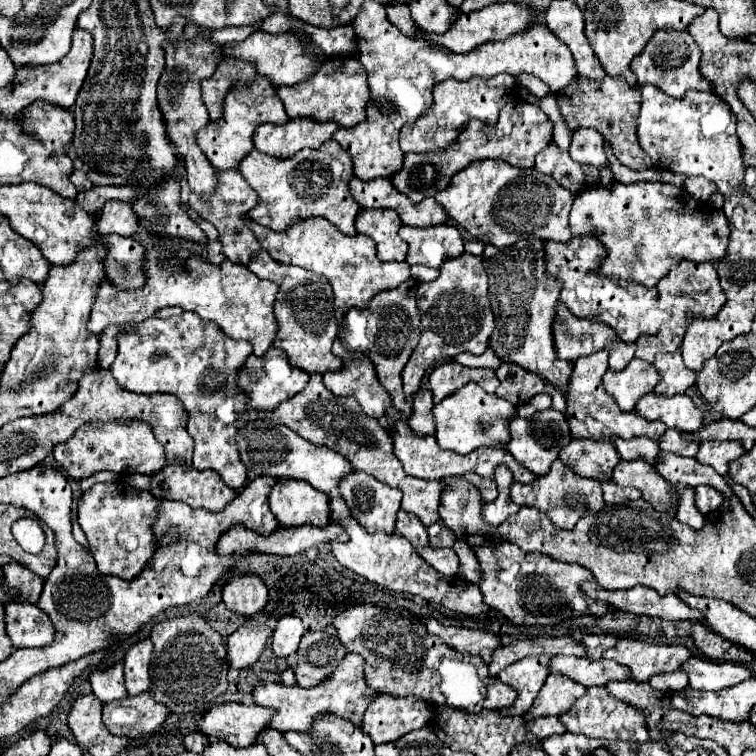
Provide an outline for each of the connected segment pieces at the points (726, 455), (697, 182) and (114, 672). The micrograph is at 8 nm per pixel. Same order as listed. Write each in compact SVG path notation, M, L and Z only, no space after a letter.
M712 439L712 441L700 443L696 459L704 465L714 467L722 475L726 475L728 473L728 463L732 459L738 459L742 453L746 453L746 451L738 441L716 441L716 439Z
M684 177L684 189L696 201L708 201L708 197L716 191L716 185L704 177Z
M118 661L108 669L96 669L90 673L90 685L94 695L102 701L102 703L110 703L116 699L122 699L126 693L124 687L124 673L122 673L124 663Z

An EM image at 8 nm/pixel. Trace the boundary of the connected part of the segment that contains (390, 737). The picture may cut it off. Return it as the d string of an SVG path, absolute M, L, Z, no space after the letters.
M378 695L368 711L360 729L374 741L374 745L390 743L400 739L412 729L420 729L432 717L434 707L416 697L394 697Z

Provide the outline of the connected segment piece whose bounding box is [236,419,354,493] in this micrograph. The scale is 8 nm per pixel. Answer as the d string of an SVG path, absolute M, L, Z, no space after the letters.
M270 419L248 421L244 427L240 427L236 433L236 447L240 451L242 463L248 469L250 481L266 475L274 479L302 479L318 491L332 493L338 487L340 479L354 471L352 465L344 463L344 457L340 457L338 453L332 453L328 447L310 443L292 429L272 423Z

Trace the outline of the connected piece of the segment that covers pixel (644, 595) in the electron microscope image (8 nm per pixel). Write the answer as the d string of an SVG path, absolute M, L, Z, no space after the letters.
M584 581L582 591L586 591L592 599L602 599L608 605L634 613L634 615L648 615L660 619L686 619L686 621L700 621L706 623L704 617L690 609L678 595L660 595L650 587L630 587L628 591L604 591L596 581Z

